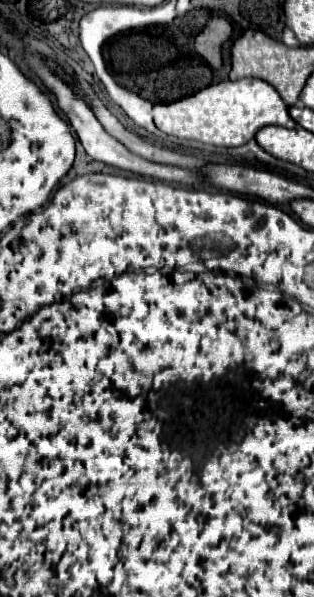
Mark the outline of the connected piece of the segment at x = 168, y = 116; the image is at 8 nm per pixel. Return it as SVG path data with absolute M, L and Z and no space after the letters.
M247 77L239 81L219 81L209 87L183 97L173 103L157 103L153 107L155 125L159 131L179 137L201 141L217 147L237 147L249 143L255 133L265 125L279 125L293 129L297 123L289 117L287 105L279 93L263 79Z

